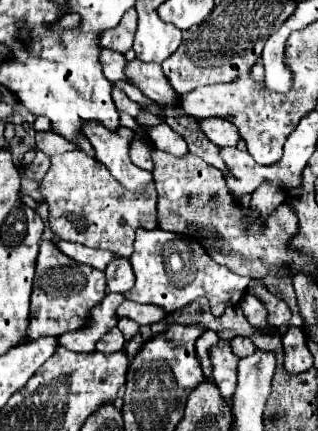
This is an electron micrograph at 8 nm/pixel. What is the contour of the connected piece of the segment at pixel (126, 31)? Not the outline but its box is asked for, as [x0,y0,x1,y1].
[101,24,137,52]

